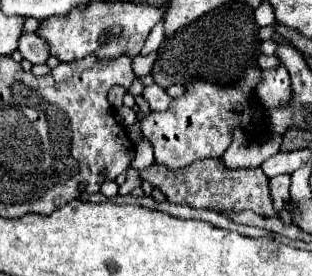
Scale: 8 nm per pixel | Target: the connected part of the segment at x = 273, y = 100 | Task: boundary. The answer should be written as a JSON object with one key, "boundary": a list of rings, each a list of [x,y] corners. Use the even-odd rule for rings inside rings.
{"boundary":[[[283,64],[271,70],[261,70],[262,79],[256,88],[256,96],[264,108],[283,106],[289,98],[289,72]]]}

